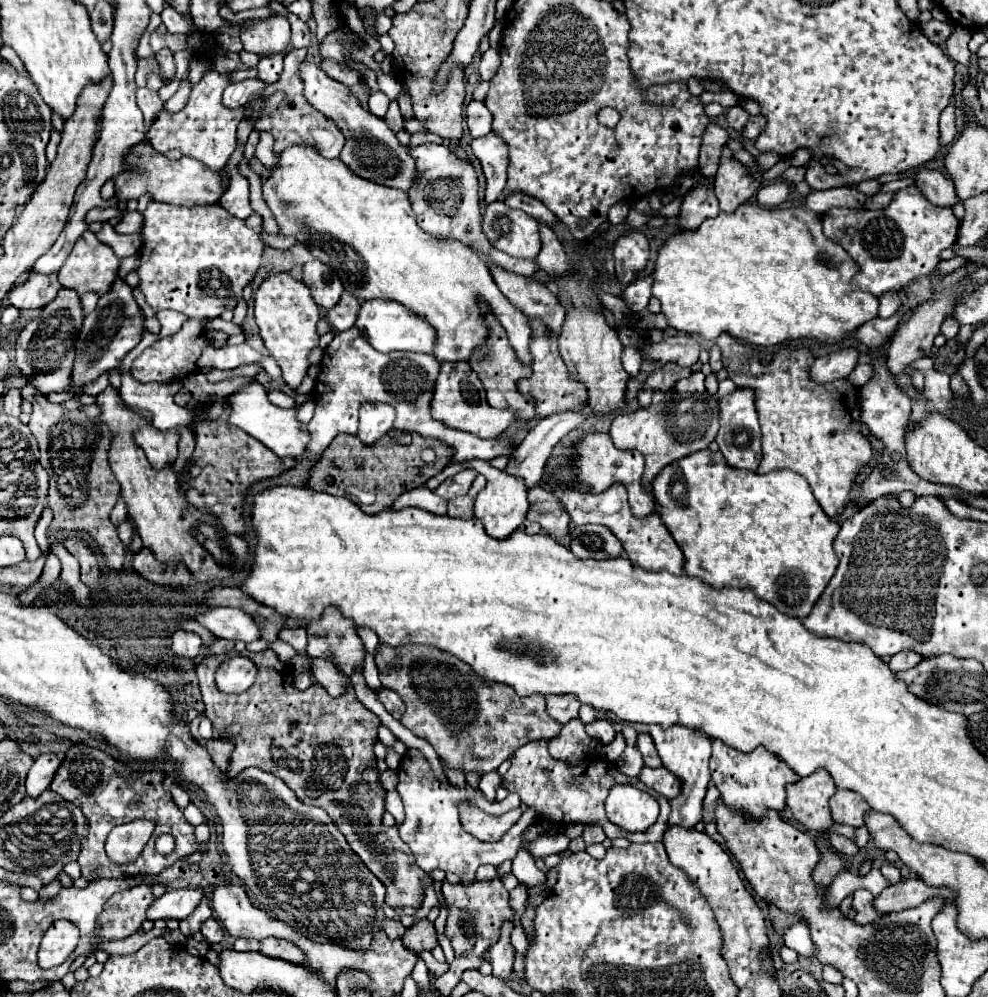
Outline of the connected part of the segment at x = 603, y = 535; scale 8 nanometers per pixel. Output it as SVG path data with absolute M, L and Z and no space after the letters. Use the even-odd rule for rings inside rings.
M578 525L570 533L570 549L582 559L610 559L622 553L620 541L602 525Z

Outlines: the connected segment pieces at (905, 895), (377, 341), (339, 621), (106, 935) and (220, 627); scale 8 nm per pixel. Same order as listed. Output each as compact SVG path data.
M908 879L904 883L886 887L874 899L874 905L882 913L892 913L892 911L902 911L906 907L916 907L924 903L928 897L942 897L946 901L954 901L954 893L946 887L930 887L922 879Z
M372 299L362 301L362 309L356 319L356 327L368 335L368 343L378 349L380 353L390 351L412 351L412 353L432 353L438 335L434 335L434 327L426 323L426 319L418 319L412 311L406 311L402 303L386 301L386 299Z
M326 609L326 615L310 623L306 631L310 657L332 661L348 677L362 673L366 649L350 619L344 619L336 609Z
M142 883L120 891L110 901L106 901L102 915L98 917L98 925L102 927L102 941L122 939L140 931L140 925L146 919L146 911L156 899L158 897L154 895L154 885Z
M212 607L196 615L196 621L206 627L212 635L232 641L244 641L250 643L260 637L258 625L252 621L252 615L230 609L230 607Z

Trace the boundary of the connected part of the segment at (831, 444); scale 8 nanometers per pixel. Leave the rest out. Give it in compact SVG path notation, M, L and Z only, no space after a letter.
M720 335L716 339L722 361L728 371L728 377L744 389L752 389L756 397L756 411L760 417L762 427L762 463L758 467L760 473L770 473L778 469L792 469L798 475L806 477L816 501L824 509L824 513L832 519L844 513L846 505L850 503L850 489L856 479L856 473L862 465L866 465L872 459L872 447L870 437L862 435L862 413L858 411L858 389L844 377L836 379L832 383L814 383L810 379L810 367L814 363L814 355L808 347L788 347L782 345L768 363L762 361L760 353L754 351L748 343L742 343L742 339L734 339L734 335Z

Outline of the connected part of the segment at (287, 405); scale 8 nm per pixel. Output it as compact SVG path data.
M269 390L267 396L272 404L283 409L290 409L295 405L292 397L279 390Z

